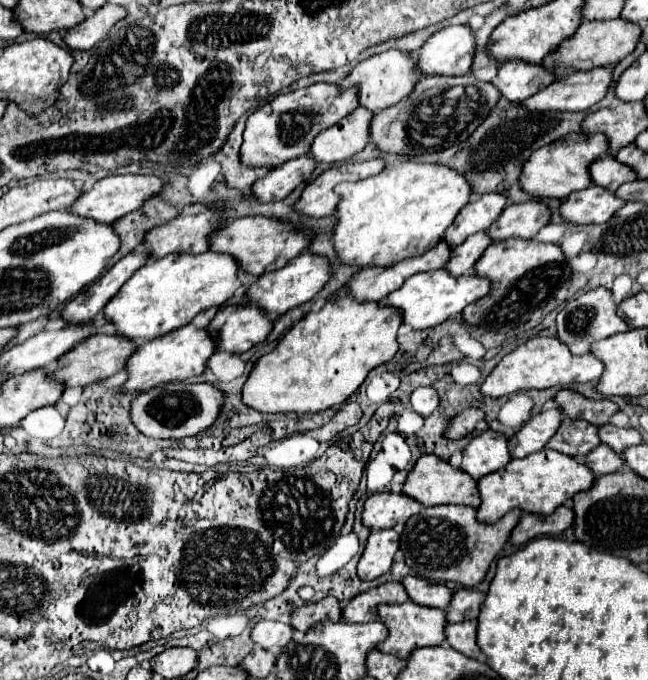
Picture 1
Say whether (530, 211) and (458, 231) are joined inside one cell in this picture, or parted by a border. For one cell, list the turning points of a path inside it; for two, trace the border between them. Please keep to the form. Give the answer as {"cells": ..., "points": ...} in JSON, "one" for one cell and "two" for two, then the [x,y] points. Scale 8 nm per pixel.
{"cells":"two","points":[[486,231],[501,215],[501,212],[508,203]]}

